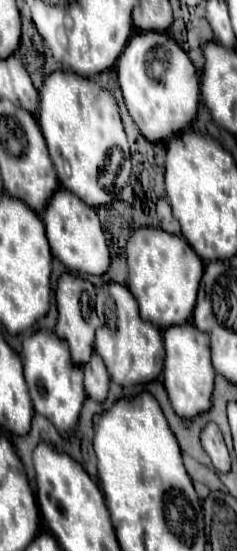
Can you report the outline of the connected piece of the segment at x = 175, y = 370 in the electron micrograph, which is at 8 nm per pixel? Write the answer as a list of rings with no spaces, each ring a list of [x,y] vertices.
[[[193,322],[175,324],[175,326],[165,328],[165,332],[163,332],[163,342],[165,342],[165,350],[167,350],[163,382],[169,392],[171,404],[181,418],[193,418],[195,414],[201,414],[201,412],[209,410],[209,406],[211,406],[215,370],[211,364],[209,340],[211,340],[209,334],[203,334]]]

